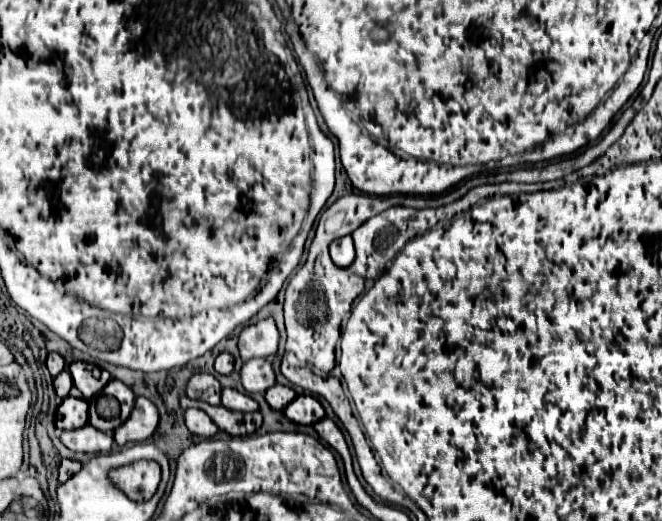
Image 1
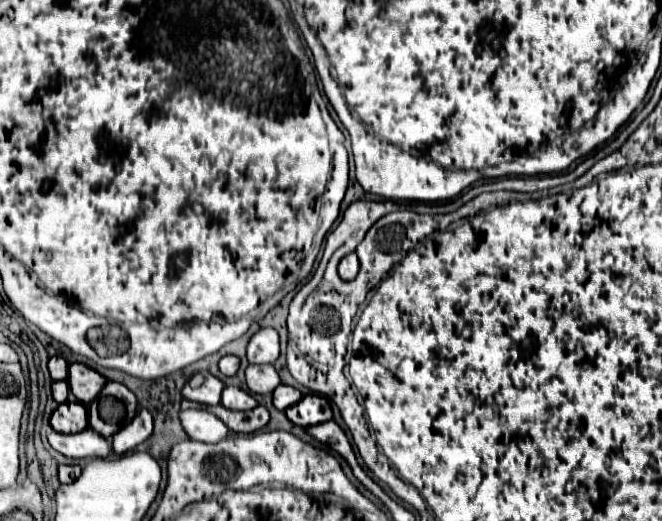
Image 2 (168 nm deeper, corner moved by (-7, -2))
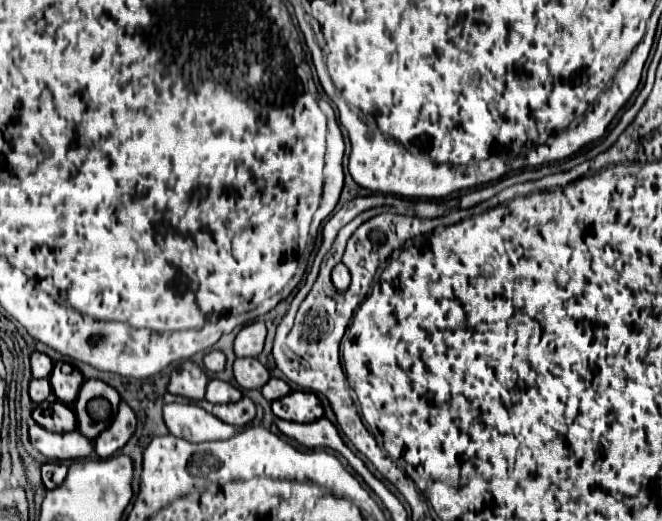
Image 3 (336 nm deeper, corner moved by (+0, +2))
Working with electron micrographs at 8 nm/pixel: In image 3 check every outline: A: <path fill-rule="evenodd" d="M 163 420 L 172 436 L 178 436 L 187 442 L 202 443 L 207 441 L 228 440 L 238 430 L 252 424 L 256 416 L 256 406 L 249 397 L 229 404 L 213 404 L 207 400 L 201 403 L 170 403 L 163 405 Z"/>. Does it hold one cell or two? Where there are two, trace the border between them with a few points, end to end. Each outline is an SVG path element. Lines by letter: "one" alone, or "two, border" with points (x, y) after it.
A: two, border (200, 403), (209, 413), (222, 421), (234, 425), (238, 429)

